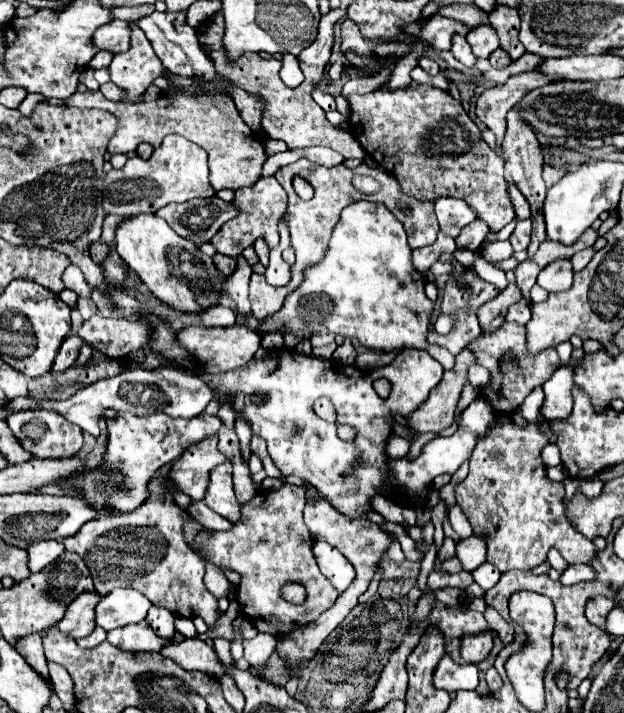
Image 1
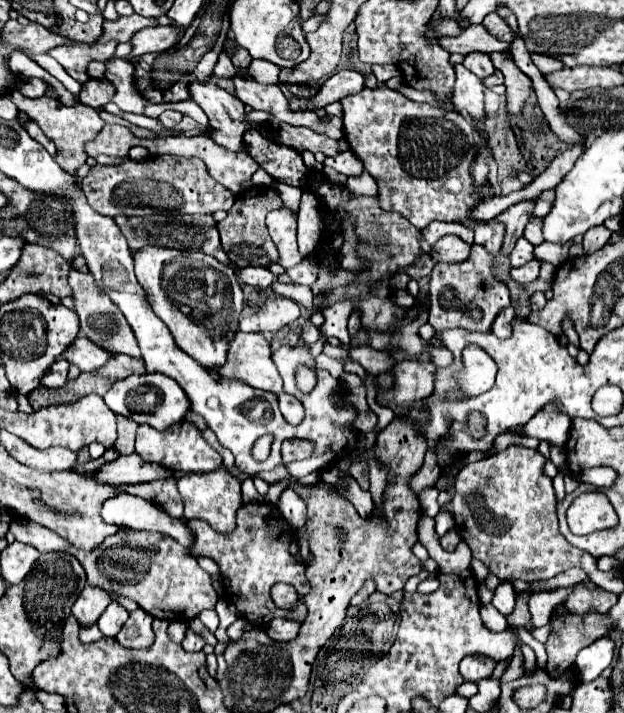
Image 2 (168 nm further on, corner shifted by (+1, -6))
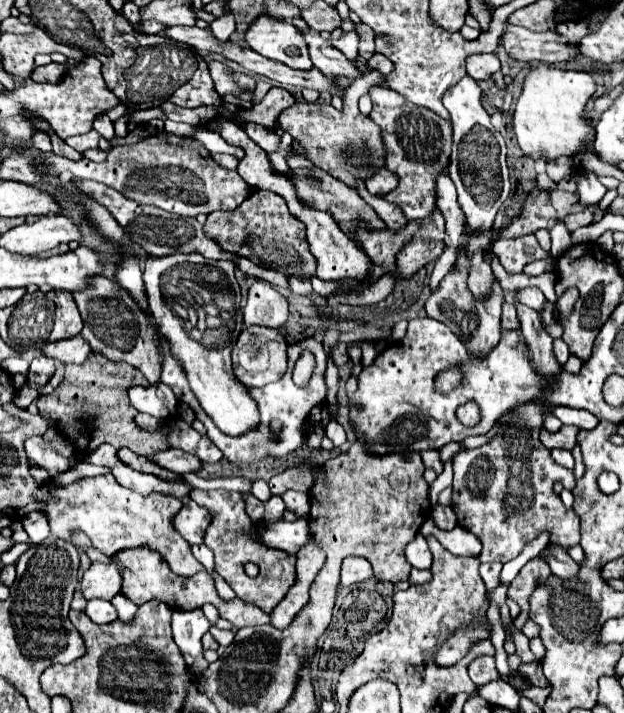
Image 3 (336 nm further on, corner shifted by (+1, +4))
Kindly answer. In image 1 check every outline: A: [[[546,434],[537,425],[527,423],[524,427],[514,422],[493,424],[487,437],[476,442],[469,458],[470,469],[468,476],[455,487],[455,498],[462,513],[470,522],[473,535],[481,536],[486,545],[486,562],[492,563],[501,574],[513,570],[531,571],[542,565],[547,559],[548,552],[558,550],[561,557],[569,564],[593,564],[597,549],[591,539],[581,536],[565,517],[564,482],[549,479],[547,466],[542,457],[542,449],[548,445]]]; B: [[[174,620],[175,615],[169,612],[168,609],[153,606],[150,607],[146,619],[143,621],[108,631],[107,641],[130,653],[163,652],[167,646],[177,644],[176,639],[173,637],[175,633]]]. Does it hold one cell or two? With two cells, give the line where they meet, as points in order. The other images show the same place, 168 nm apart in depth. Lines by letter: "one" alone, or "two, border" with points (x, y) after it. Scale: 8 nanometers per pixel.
A: one
B: two, border (146, 619), (158, 634), (172, 636)

